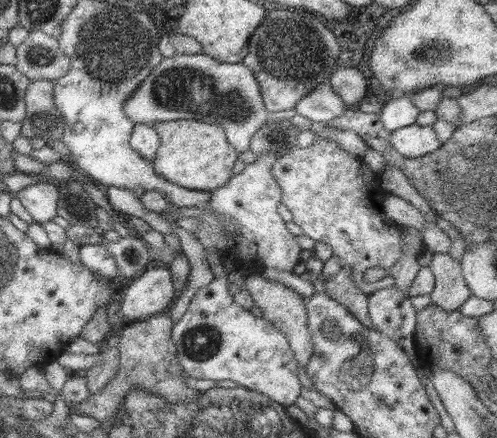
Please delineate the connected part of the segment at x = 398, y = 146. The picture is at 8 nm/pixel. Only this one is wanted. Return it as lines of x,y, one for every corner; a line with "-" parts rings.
417,123
392,132
389,142
402,156
411,159
426,156
442,145
432,127

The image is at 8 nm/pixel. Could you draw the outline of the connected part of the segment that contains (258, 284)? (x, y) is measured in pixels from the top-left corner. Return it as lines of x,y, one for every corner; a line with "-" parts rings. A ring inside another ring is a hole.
254,273
245,280
246,290
254,299
255,306
262,309
263,318
271,323
278,331
283,332
288,338
290,348
294,352
295,360
300,366
308,366
308,362
314,352
314,342
308,331
308,314
306,301
295,290
278,281
271,281
262,277
261,273

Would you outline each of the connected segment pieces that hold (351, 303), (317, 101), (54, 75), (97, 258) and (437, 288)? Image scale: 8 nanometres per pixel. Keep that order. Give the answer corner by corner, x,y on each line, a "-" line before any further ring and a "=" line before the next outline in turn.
332,255
324,263
321,277
328,296
342,304
361,324
375,330
368,311
369,296
356,286
352,278
352,266
=
324,81
296,103
297,114
312,122
328,123
339,118
347,110
342,97
334,91
330,81
=
29,31
28,37
17,47
15,67
30,80
61,79
70,70
70,59
61,52
59,42
42,31
=
83,244
79,248
79,260
92,272
119,281
120,272
116,266
116,259
105,245
=
435,252
430,268
435,275
434,290
430,297
434,305
445,312
459,310
473,295
463,280
460,261
448,253

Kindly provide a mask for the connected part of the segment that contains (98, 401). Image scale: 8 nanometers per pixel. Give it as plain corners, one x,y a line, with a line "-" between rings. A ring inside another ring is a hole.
170,308
147,319
138,320
132,326
127,324
124,326
118,333
120,341
117,348
120,363
116,368
116,376
110,380
110,384
104,390
90,394
86,400
72,405
69,408
70,412
80,416
92,416
100,422
110,420
117,414
120,404
126,400
128,391
136,387
157,392
172,404
180,401
195,401
200,397
200,391
195,391
186,384
186,377
189,375
184,372
178,361
177,348
172,340
172,330
176,323
170,316

